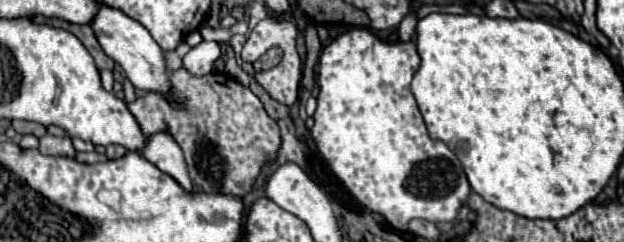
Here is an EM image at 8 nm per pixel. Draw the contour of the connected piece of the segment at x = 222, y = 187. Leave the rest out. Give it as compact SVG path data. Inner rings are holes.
M182 68L178 70L178 100L182 102L182 108L174 108L156 92L148 92L146 96L130 102L128 108L140 122L144 134L152 136L156 132L170 132L176 138L184 150L196 190L236 196L252 192L258 174L266 164L272 164L278 158L280 150L278 124L266 114L258 96L226 74L216 72L194 76ZM242 108L244 126L240 122Z

